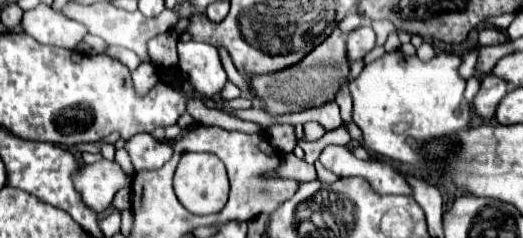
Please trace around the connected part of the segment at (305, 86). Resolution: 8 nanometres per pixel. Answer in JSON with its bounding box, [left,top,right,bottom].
[247,28,349,116]

